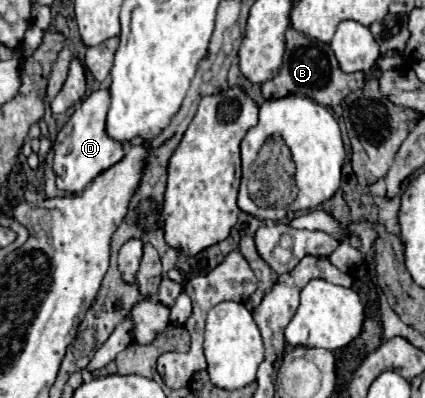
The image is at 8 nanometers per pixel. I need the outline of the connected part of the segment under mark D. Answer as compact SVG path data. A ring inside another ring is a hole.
M108 90L92 92L86 100L82 100L80 108L72 114L72 118L70 118L72 132L68 136L60 134L60 138L54 142L54 150L58 150L56 156L62 162L60 166L54 168L56 186L62 192L82 194L94 182L96 176L100 176L104 170L108 170L110 166L114 166L116 162L120 162L124 158L122 144L112 140L106 134L106 112L108 112L108 106L110 106ZM64 152L68 152L66 160L64 160Z

